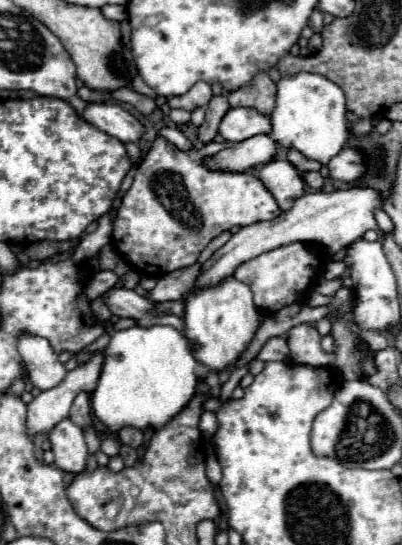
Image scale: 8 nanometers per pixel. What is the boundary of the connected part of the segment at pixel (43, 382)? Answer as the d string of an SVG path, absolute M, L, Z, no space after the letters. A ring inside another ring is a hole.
M20 336L18 352L28 366L30 382L38 390L50 390L66 376L64 364L60 364L58 354L54 354L46 340L38 336Z

